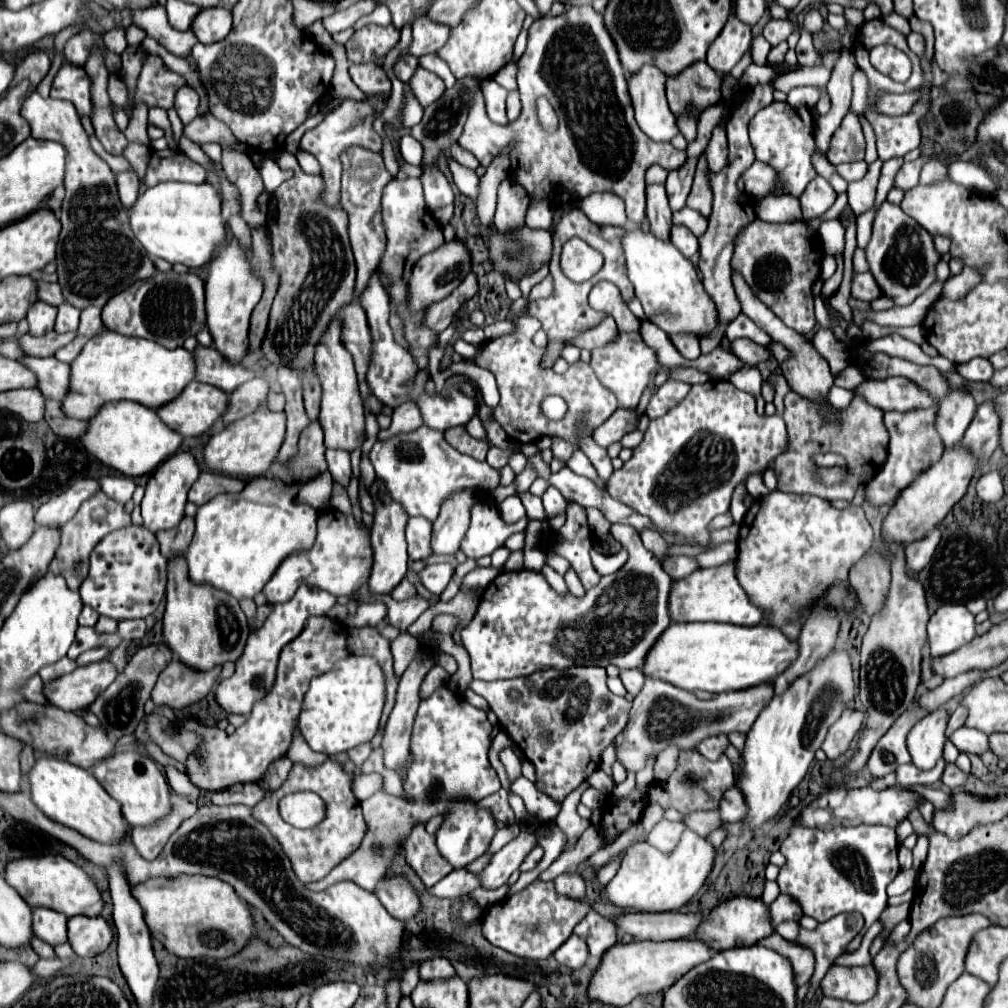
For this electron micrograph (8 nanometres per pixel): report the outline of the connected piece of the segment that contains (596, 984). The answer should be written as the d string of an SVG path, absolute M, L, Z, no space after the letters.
M685 938L685 940L667 940L667 942L631 942L631 944L617 944L609 948L609 952L603 956L601 966L593 974L593 980L589 984L589 996L591 1000L613 1004L613 1006L625 1006L629 1004L637 994L655 994L665 992L665 988L671 988L683 972L689 972L695 968L695 964L703 964L715 956L715 950L709 948L699 938Z

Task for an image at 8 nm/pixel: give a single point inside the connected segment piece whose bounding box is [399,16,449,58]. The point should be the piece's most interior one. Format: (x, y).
(428, 37)

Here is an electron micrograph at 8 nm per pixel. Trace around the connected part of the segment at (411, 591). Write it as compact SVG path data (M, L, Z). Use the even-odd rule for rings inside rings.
M407 578L391 592L391 598L393 600L409 600L411 596L417 596L417 588Z

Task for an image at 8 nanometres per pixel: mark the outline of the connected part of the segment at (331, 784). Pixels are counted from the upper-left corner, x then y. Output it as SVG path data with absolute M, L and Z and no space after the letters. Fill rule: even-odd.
M327 758L319 766L295 764L287 782L279 790L265 796L265 800L253 808L253 816L257 820L261 820L273 832L273 836L281 842L283 852L291 858L295 874L305 884L325 878L335 868L335 864L339 864L339 860L347 858L361 844L361 838L365 834L365 822L363 822L363 816L361 816L359 800L355 798L351 786L353 786L353 774L345 772L345 768L339 760ZM303 790L319 794L323 798L323 802L327 804L327 816L315 830L293 828L279 814L279 800L287 794L303 792Z

